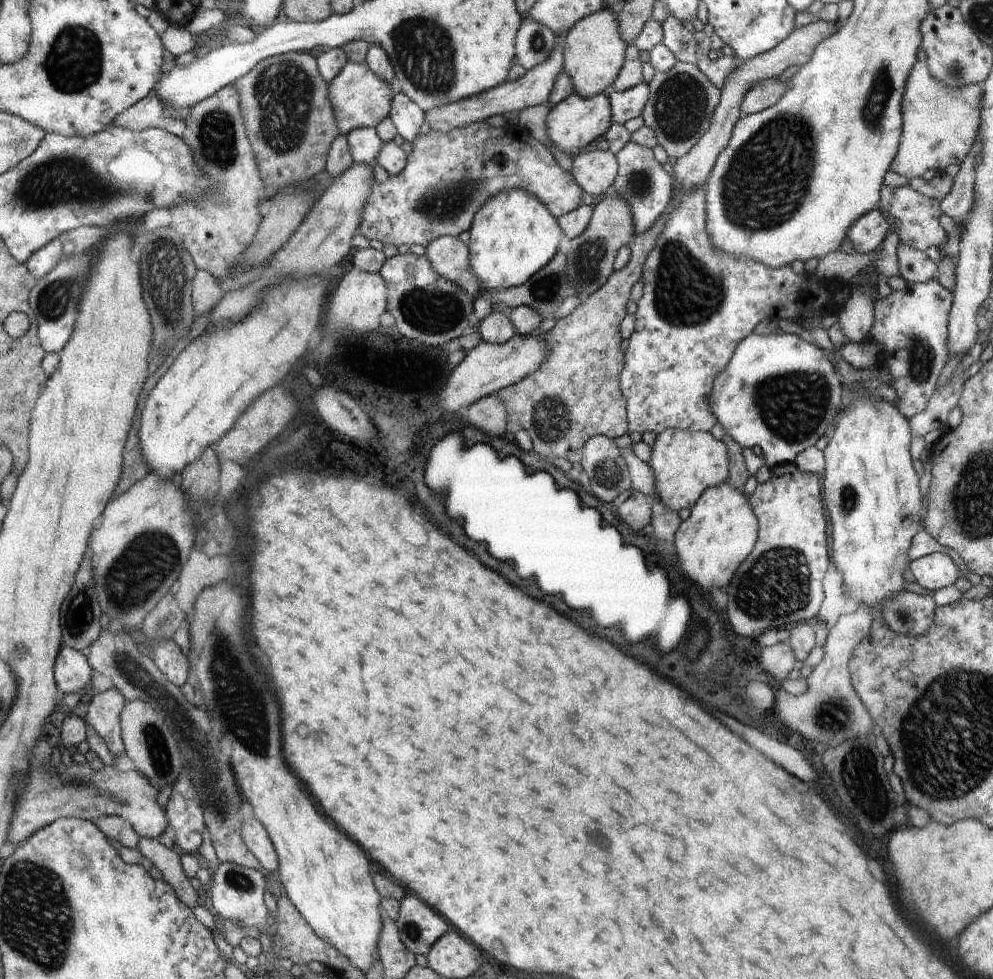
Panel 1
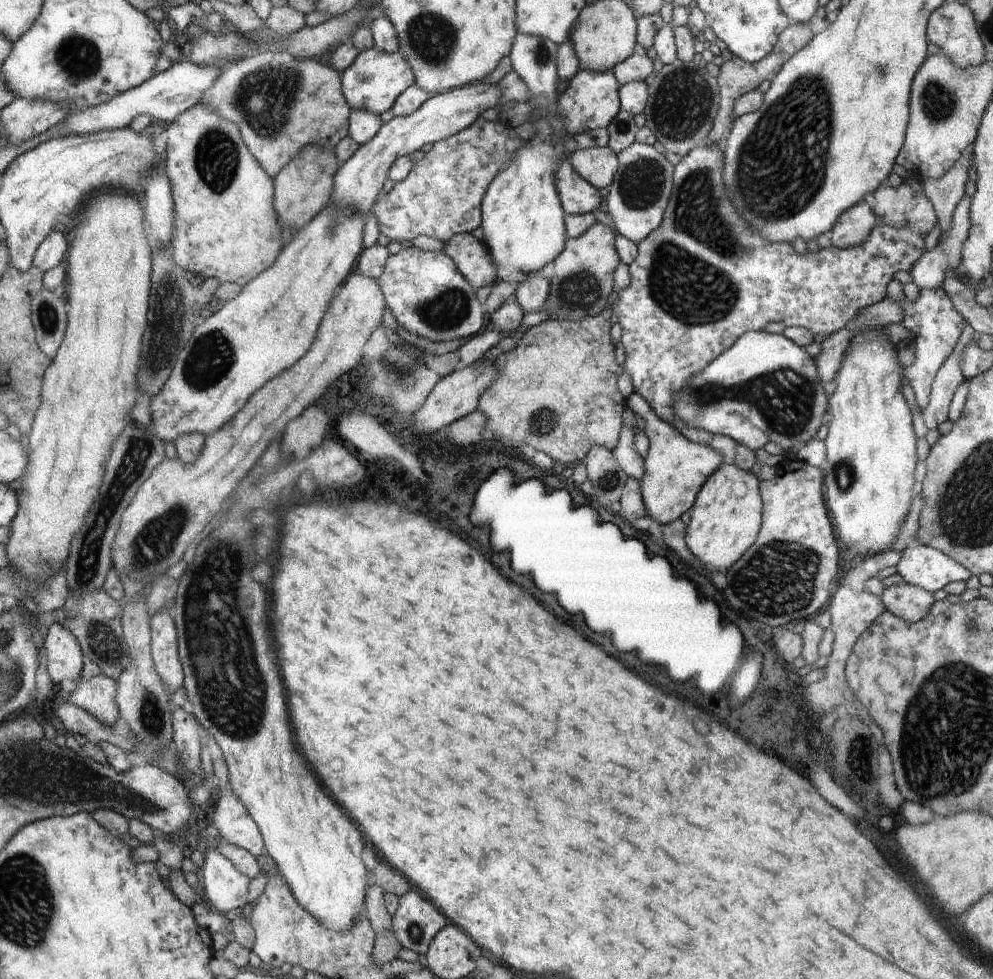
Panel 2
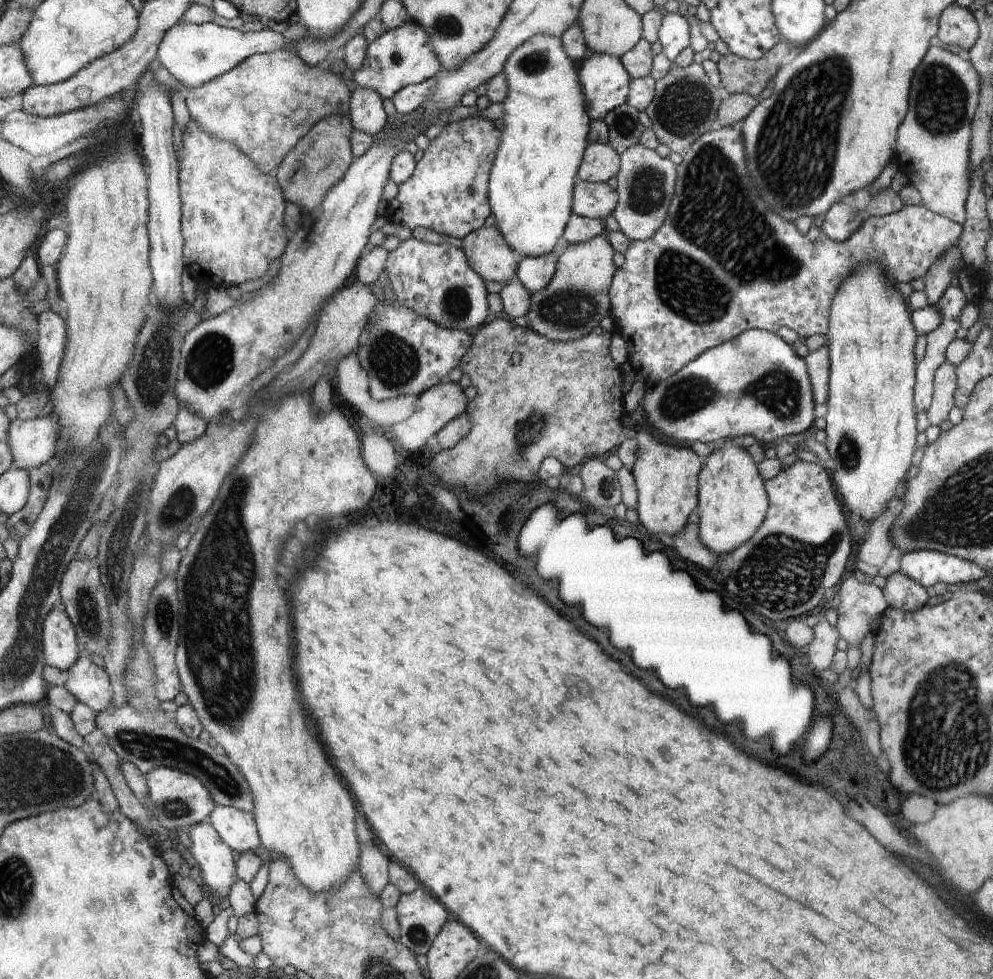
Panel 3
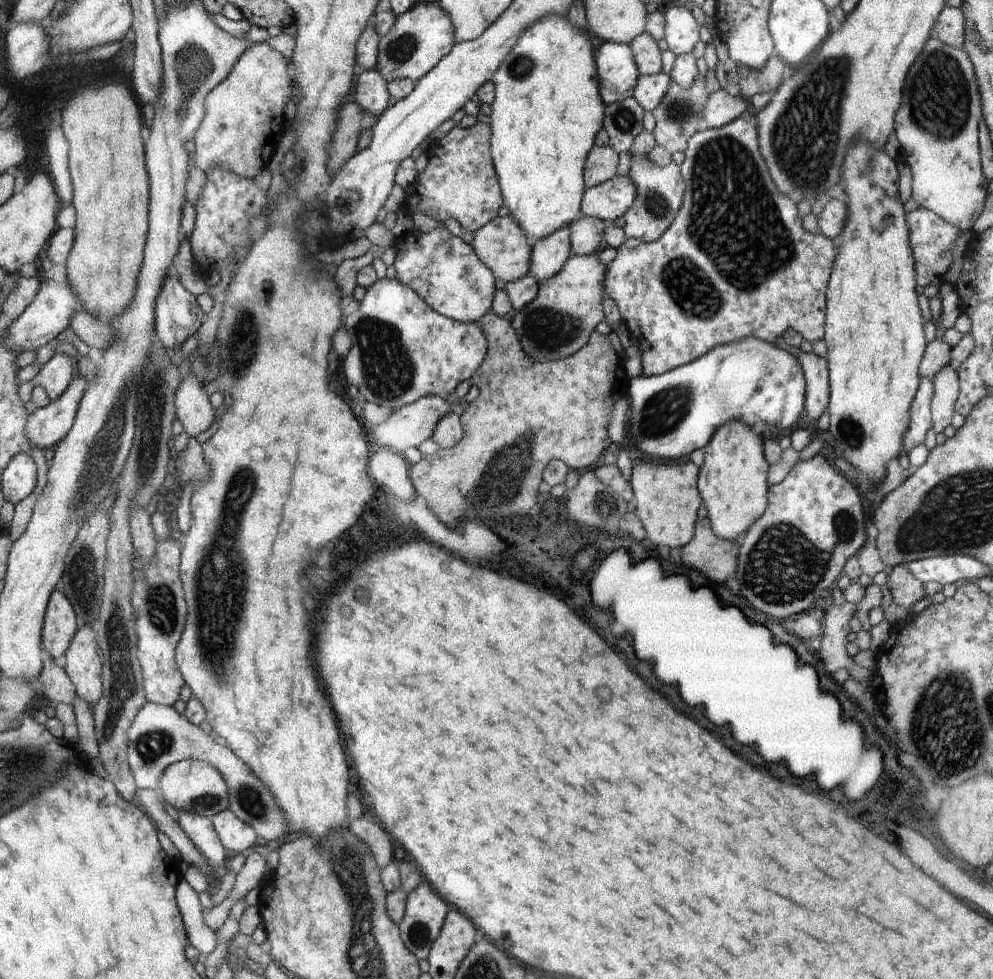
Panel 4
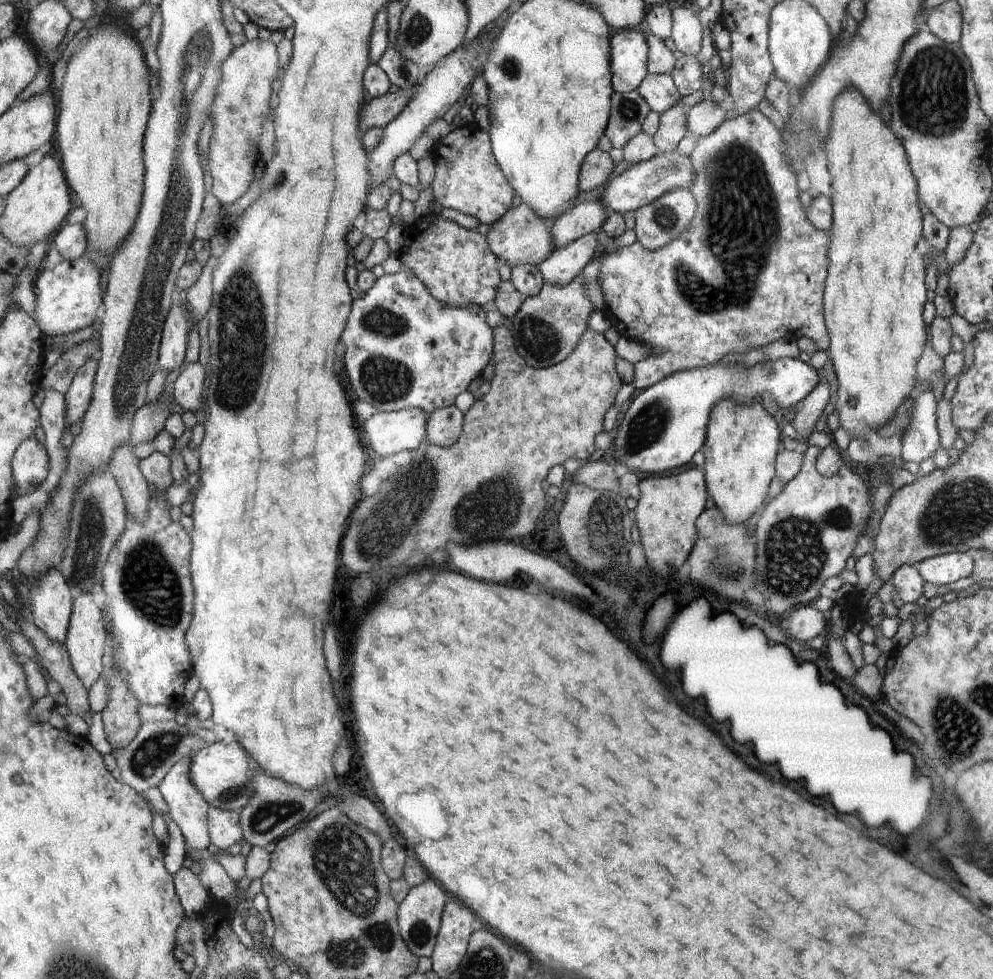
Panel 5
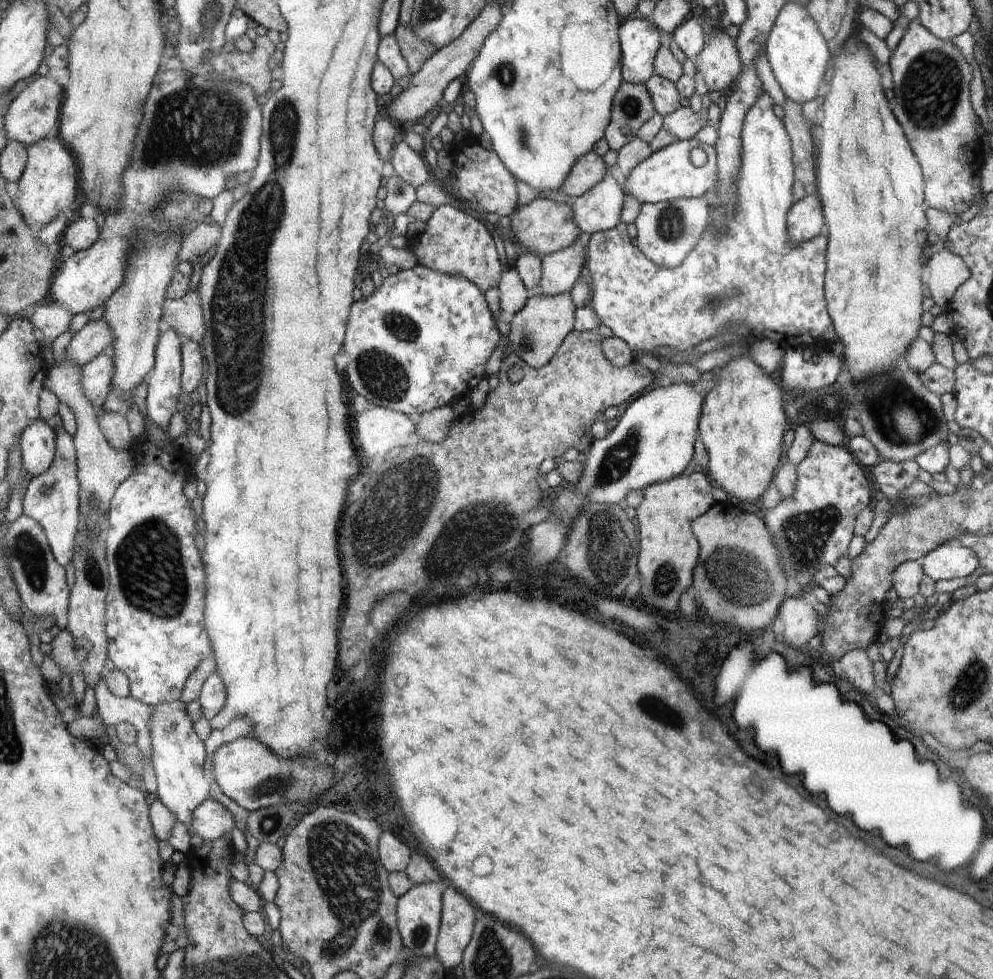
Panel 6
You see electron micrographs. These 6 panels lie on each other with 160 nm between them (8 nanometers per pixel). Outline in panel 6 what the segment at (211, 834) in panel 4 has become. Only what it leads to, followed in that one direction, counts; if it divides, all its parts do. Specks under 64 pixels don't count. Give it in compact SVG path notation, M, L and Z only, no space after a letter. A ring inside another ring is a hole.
M178 699L171 703L160 703L154 707L152 720L153 767L157 782L157 798L172 812L176 821L181 822L189 834L190 852L197 849L204 841L190 833L193 814L196 808L209 798L210 780L204 775L206 749L185 711L184 703Z

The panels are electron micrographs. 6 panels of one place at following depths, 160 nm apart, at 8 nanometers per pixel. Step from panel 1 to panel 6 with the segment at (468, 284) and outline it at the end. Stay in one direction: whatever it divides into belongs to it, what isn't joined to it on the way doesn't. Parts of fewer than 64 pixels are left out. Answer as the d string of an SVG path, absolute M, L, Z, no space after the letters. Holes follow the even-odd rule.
M538 197L527 205L518 205L517 209L510 215L511 225L507 231L517 246L528 248L539 258L558 252L574 242L580 230L573 219L571 206L559 204L546 197Z

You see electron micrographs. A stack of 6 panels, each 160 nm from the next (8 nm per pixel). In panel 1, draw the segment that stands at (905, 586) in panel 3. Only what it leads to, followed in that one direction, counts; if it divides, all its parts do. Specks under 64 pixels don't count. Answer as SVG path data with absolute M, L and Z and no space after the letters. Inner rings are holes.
M906 590L882 602L882 614L888 628L904 636L920 636L928 632L936 608L932 596L920 596Z

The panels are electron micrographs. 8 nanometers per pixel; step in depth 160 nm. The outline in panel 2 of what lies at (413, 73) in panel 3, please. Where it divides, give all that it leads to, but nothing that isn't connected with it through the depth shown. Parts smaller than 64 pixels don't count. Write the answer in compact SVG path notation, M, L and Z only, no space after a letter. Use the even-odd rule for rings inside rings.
M350 38L336 47L330 64L332 69L340 74L342 94L351 110L368 110L380 116L391 110L398 96L415 84L414 76L399 50L394 53L380 53L374 46L358 52Z

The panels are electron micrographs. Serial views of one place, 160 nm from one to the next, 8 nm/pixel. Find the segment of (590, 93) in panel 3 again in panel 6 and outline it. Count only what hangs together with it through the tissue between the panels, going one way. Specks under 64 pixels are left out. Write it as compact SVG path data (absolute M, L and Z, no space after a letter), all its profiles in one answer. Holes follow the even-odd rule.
M628 18L620 25L621 79L631 85L643 85L655 74L654 59L667 36L647 18Z

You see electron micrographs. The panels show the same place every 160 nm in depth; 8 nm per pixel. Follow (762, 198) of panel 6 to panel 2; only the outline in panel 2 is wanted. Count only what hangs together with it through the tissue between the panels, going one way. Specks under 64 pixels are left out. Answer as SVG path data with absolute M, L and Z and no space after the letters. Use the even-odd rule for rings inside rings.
M723 143L716 145L706 145L691 151L684 159L674 167L673 186L670 194L666 211L663 215L663 225L637 244L637 256L634 263L629 266L629 286L619 292L619 300L615 303L613 314L618 315L620 326L622 326L622 344L626 351L626 360L622 370L626 371L632 378L635 393L637 393L657 415L659 420L670 424L678 433L681 433L691 442L709 446L710 440L715 437L705 432L703 429L694 429L688 427L688 424L680 421L674 412L675 395L681 392L681 388L698 374L703 372L718 356L727 352L736 340L739 340L746 332L763 331L770 322L782 323L785 327L804 327L810 329L814 335L823 334L824 336L832 335L834 332L841 330L844 326L850 325L857 313L865 307L880 303L886 298L887 285L893 280L894 274L899 271L909 273L914 264L927 251L925 237L916 233L913 229L890 227L889 225L877 224L872 230L870 237L865 244L850 249L838 249L830 247L819 249L816 253L808 252L804 255L798 255L793 250L792 245L787 243L770 243L766 241L759 233L752 231L741 218L738 209L734 209L730 203L729 197L726 197L725 183L723 182Z

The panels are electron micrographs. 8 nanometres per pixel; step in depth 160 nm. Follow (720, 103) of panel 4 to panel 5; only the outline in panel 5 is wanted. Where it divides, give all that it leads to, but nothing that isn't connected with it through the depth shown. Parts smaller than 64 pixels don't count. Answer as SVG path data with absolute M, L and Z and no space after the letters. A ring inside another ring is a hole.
M712 98L704 99L687 109L686 124L689 132L696 137L705 137L714 132L729 115Z

